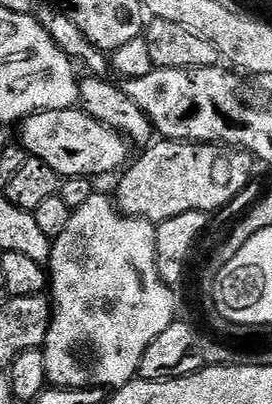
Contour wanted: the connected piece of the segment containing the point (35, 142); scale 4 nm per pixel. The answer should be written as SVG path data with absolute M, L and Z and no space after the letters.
M78 107L35 112L25 117L18 128L18 143L28 157L53 166L60 178L107 176L115 171L118 173L128 163L127 155L133 151L132 145L120 132L97 122L97 118L89 118L89 114Z

